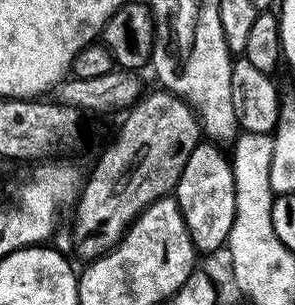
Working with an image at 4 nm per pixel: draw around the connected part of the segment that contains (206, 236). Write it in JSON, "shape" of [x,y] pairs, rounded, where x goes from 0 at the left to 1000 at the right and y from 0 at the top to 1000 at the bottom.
{"shape":[[[685,462],[661,489],[647,489],[647,515],[634,515],[634,541],[620,541],[620,580],[607,580],[593,630],[600,669],[647,764],[647,790],[681,830],[742,816],[749,823],[766,807],[786,728],[797,725],[797,570],[786,564],[780,511],[749,495],[759,492],[719,462]]]}

